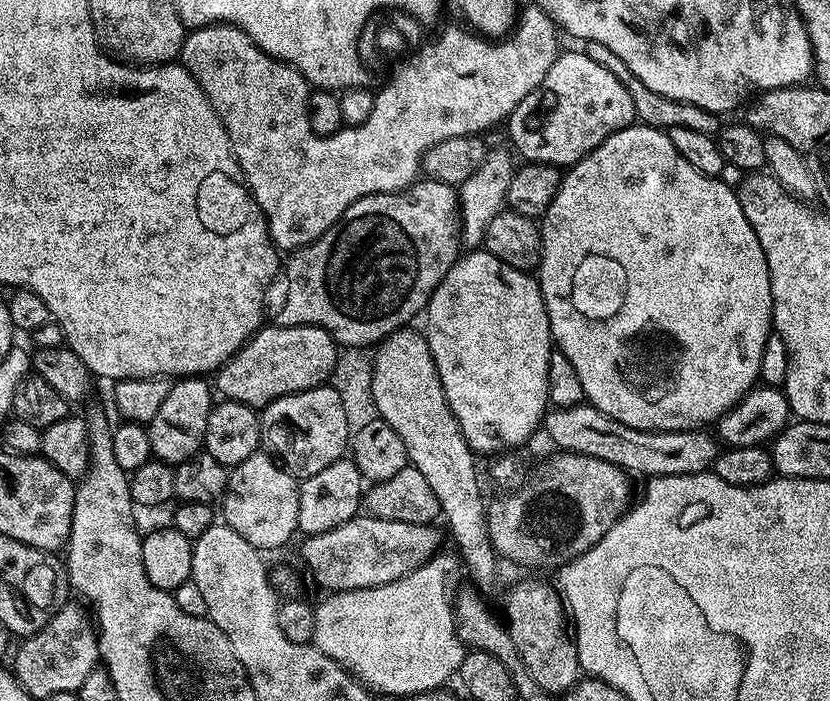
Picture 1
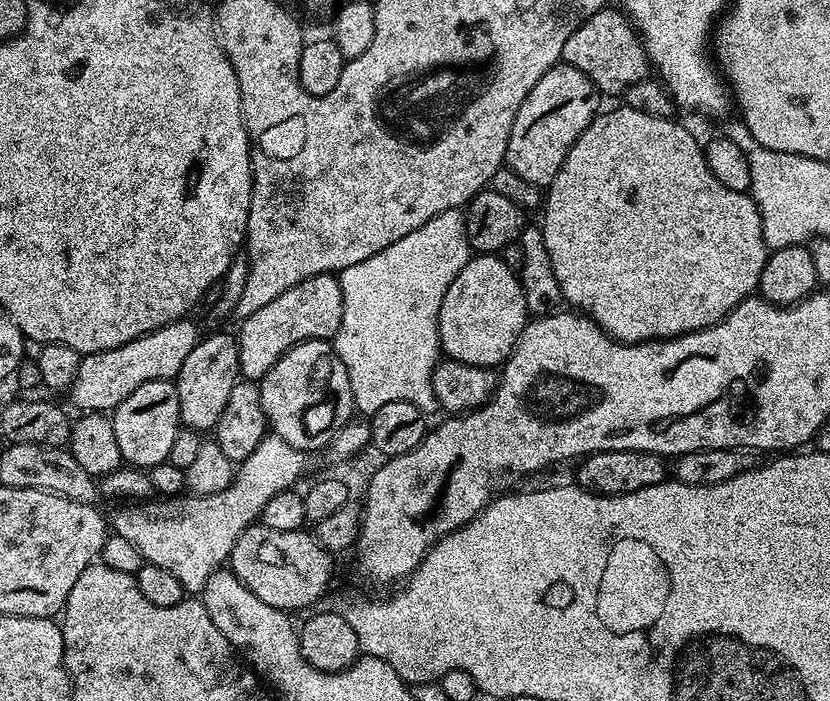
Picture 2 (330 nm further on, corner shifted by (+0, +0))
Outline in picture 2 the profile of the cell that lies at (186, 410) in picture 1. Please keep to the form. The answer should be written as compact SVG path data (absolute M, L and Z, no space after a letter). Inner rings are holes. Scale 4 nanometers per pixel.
M216 332L213 336L205 335L190 350L186 362L182 362L182 370L174 381L178 390L178 406L180 407L180 423L183 427L194 428L204 434L206 430L215 429L218 418L222 418L222 410L230 398L230 390L234 390L240 376L240 355L238 340L228 332Z

